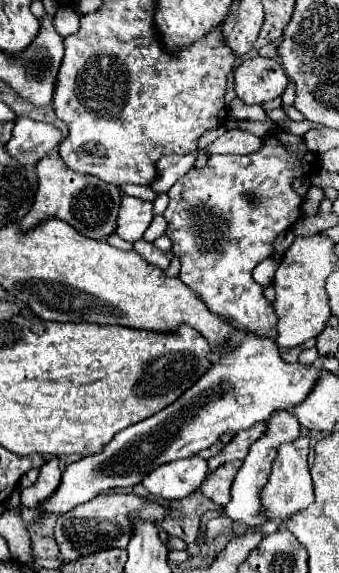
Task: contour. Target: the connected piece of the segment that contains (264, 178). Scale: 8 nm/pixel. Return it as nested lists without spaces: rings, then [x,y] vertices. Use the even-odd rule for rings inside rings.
[[[275,131],[263,137],[263,145],[259,151],[249,155],[209,155],[205,167],[197,169],[191,167],[169,191],[169,207],[163,213],[167,219],[165,235],[173,241],[171,253],[179,257],[181,269],[179,279],[195,291],[195,295],[205,303],[211,313],[225,317],[235,329],[257,335],[269,337],[271,341],[277,339],[277,315],[271,301],[265,299],[263,287],[253,279],[253,269],[263,259],[273,255],[273,243],[277,235],[291,229],[291,225],[301,217],[301,203],[303,197],[293,191],[293,181],[301,175],[309,175],[317,169],[317,155],[311,153],[305,145],[305,139],[293,135],[289,131]],[[195,247],[193,253],[183,253],[183,249]]]

